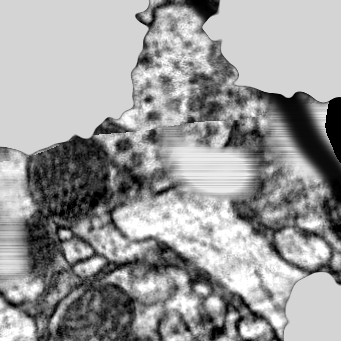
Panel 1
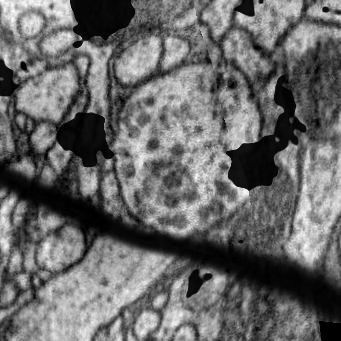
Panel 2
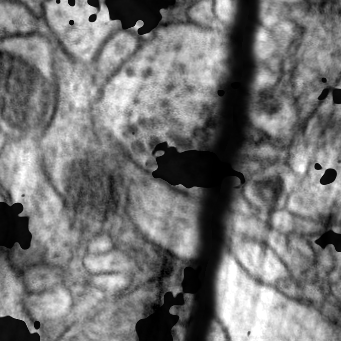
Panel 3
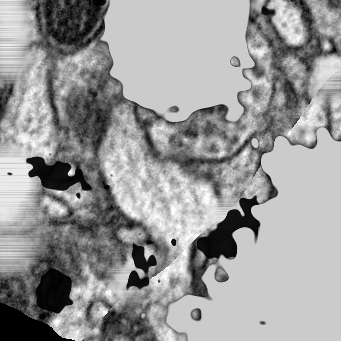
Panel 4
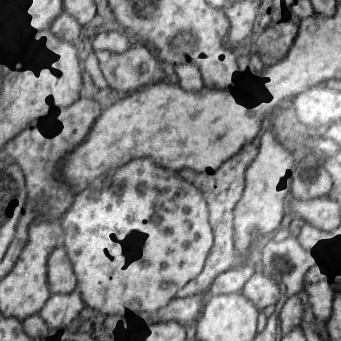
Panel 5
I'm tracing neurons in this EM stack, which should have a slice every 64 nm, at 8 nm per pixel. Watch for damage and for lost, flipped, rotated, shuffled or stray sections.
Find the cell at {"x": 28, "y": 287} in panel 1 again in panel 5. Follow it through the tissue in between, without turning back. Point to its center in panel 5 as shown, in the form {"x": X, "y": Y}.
{"x": 77, "y": 0}

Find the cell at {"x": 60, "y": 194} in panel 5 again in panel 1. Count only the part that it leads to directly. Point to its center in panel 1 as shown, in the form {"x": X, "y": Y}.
{"x": 75, "y": 187}

